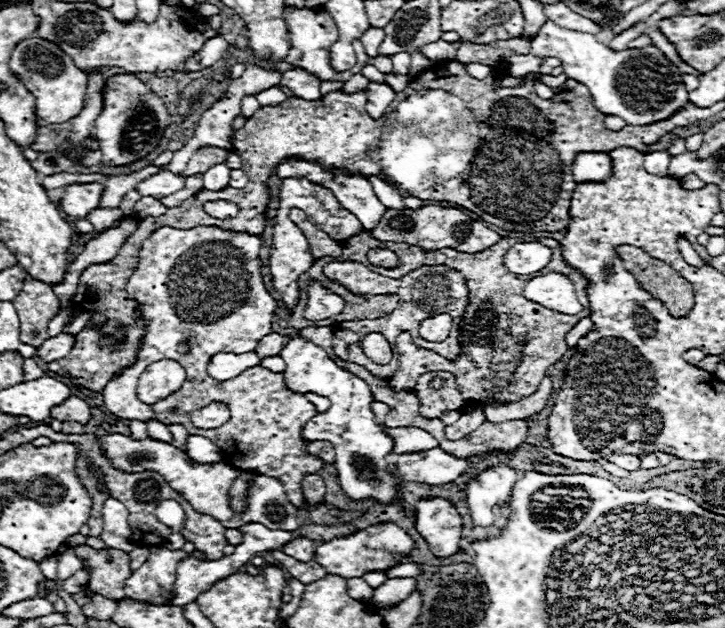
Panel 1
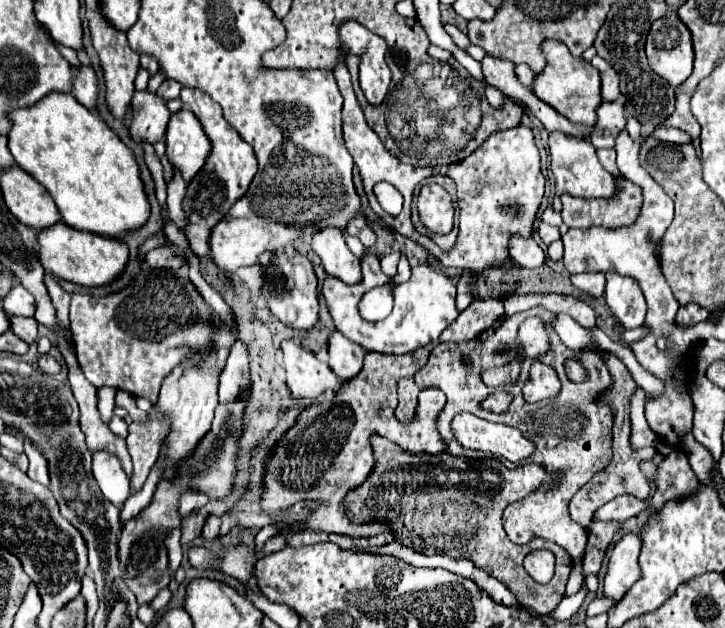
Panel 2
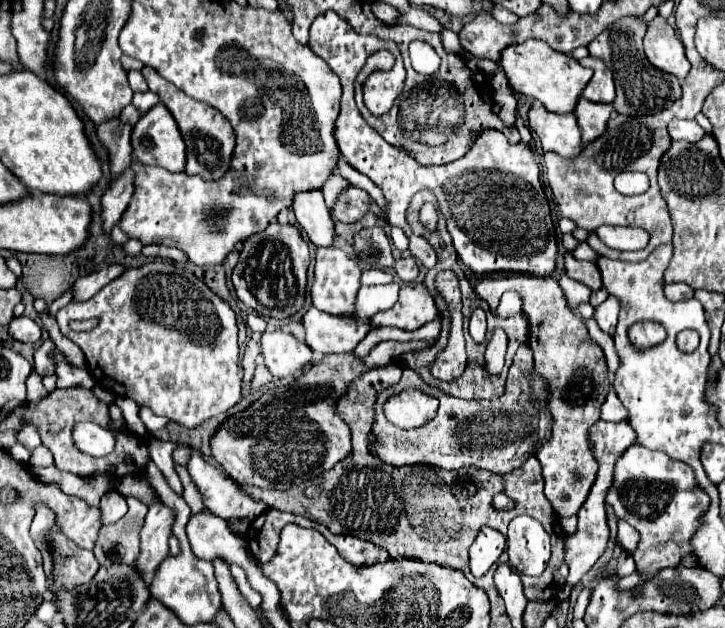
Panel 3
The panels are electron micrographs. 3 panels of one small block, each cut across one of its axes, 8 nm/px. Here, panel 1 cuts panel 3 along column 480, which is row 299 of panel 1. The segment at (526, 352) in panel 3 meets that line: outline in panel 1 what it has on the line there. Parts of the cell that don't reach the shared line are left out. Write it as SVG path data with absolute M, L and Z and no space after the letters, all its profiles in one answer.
M422 266L414 272L410 272L404 277L404 287L410 286L410 302L398 302L396 314L388 314L384 318L376 318L376 320L350 320L350 322L340 322L334 324L334 336L340 338L348 338L348 340L362 340L368 332L382 332L386 336L386 340L396 340L396 336L400 332L408 331L414 336L414 342L422 348L434 350L436 354L448 358L448 360L456 360L460 356L460 344L457 338L449 336L442 342L428 342L422 340L418 334L418 324L422 320L426 320L426 316L434 316L438 312L446 312L452 316L454 324L460 324L464 310L466 310L466 278L448 268L448 266Z

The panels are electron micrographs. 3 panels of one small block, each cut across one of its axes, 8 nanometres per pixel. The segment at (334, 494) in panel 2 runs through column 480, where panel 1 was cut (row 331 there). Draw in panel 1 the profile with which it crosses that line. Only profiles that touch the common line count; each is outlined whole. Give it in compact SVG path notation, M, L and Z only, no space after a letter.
M308 326L308 328L300 330L298 334L310 342L316 342L324 350L328 350L332 346L332 338L334 338L332 326Z

